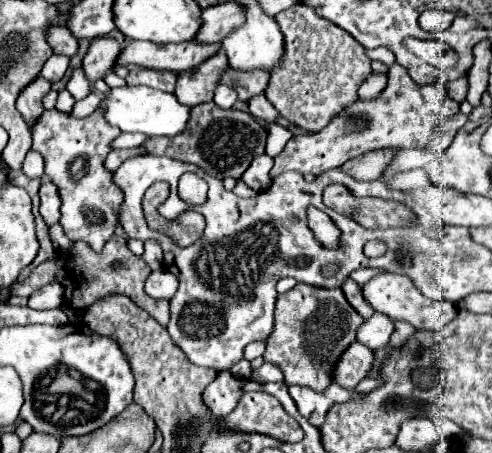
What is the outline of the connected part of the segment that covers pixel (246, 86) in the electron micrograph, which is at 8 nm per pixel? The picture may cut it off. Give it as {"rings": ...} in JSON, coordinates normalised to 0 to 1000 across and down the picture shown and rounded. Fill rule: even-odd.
{"rings":[[[459,146],[459,155],[447,168],[447,185],[472,190],[480,199],[480,208],[484,208],[484,221],[504,225],[504,216],[512,216],[516,208],[537,203],[537,194],[545,185],[545,168],[549,163],[528,155],[528,150],[492,159],[492,155],[480,155],[472,146]]]}

